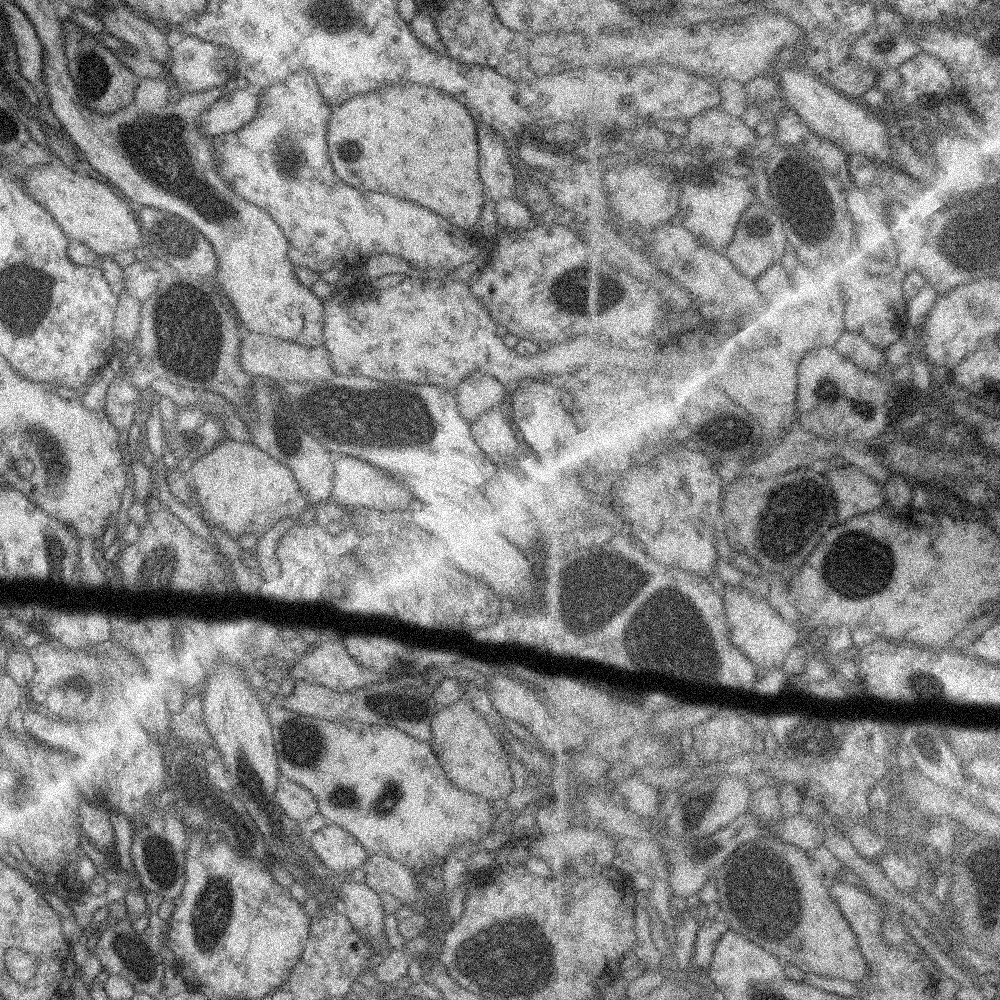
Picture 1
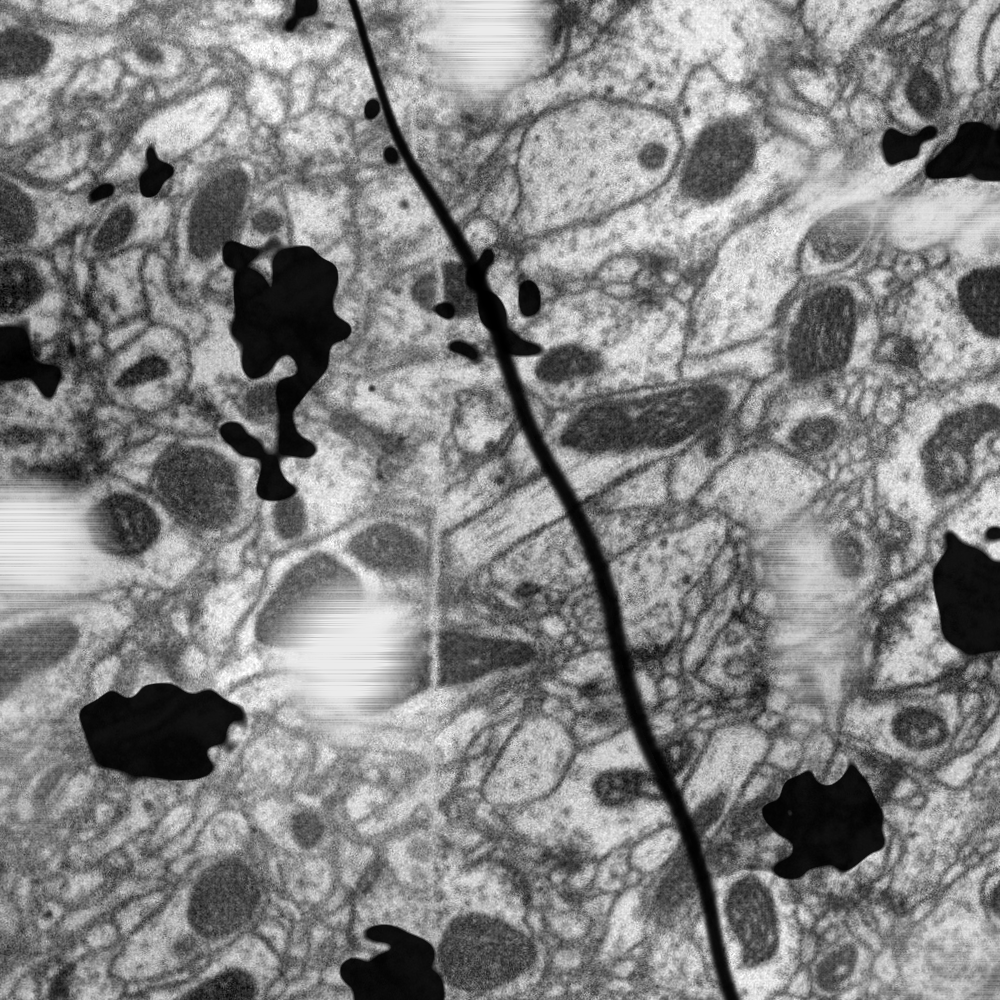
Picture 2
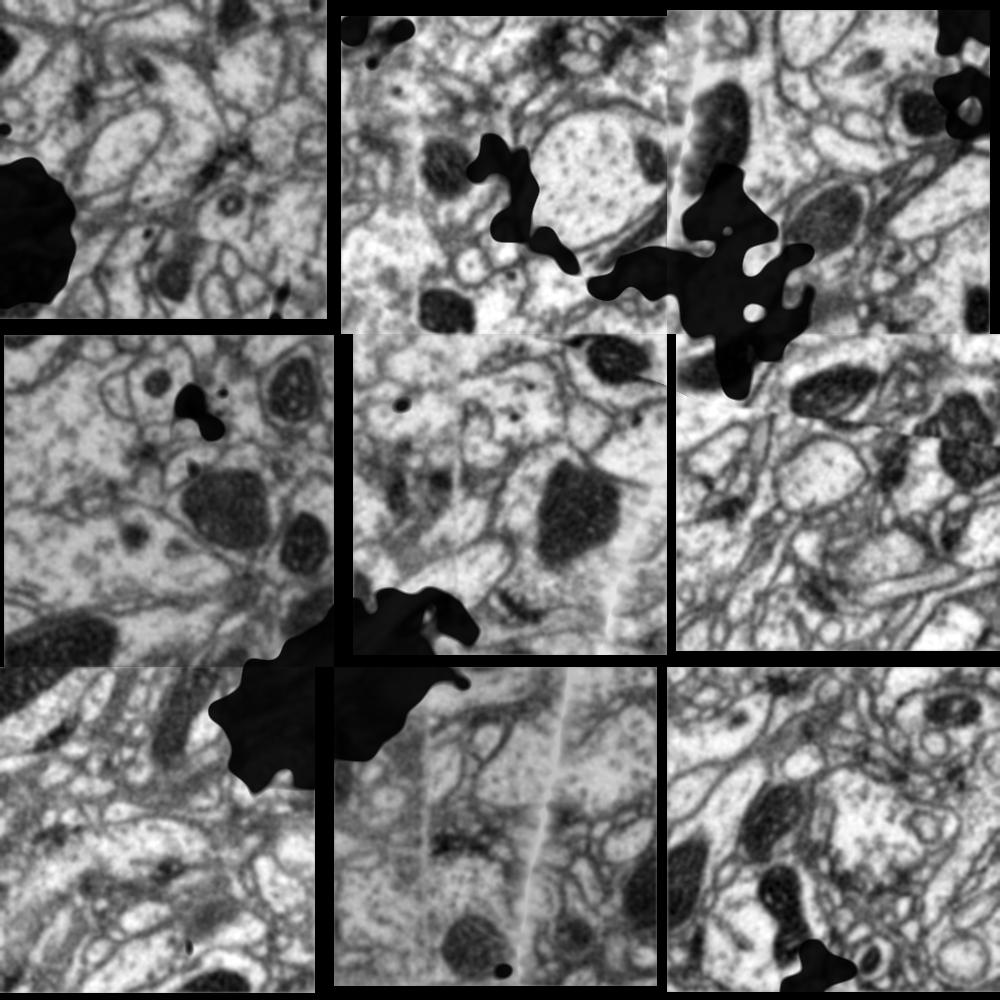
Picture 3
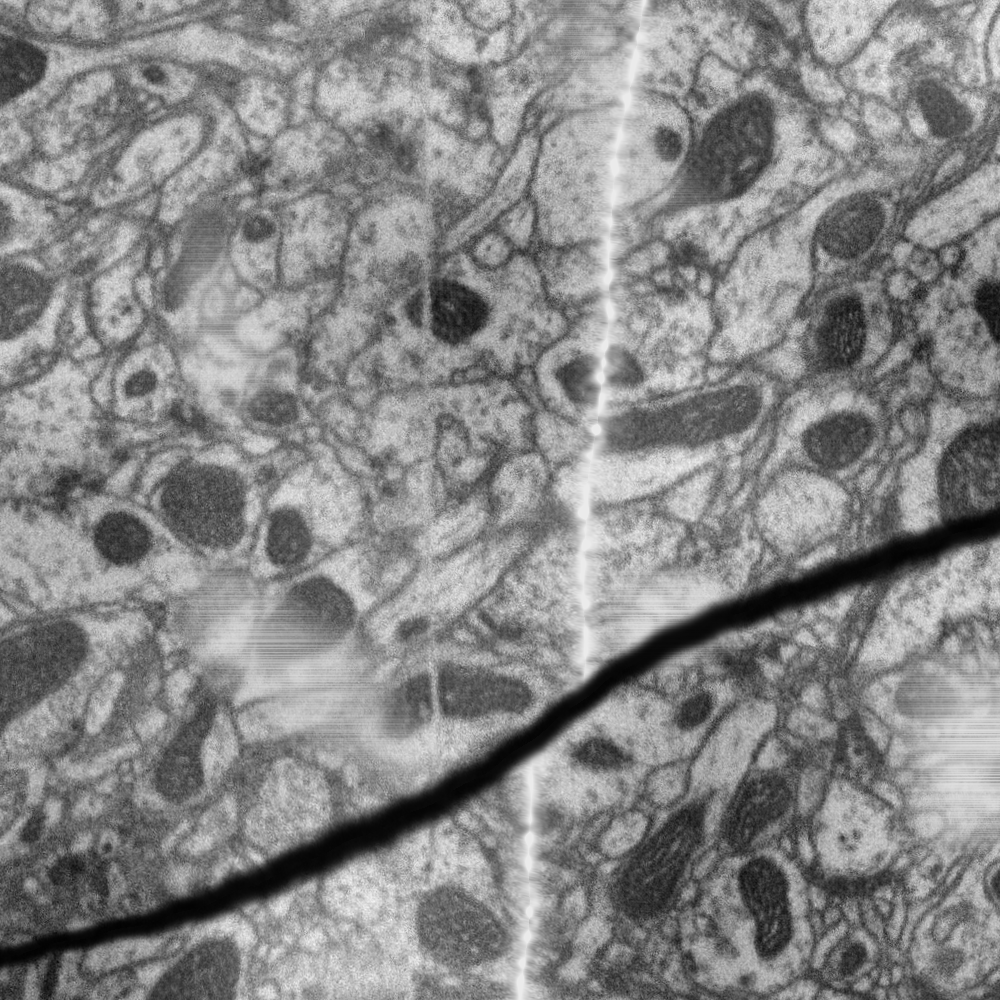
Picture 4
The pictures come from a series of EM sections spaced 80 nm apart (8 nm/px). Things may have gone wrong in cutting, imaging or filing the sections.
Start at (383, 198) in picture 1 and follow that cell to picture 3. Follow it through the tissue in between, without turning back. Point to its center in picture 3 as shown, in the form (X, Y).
(733, 151)

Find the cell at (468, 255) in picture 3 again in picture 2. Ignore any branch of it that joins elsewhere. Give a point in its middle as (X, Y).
(479, 235)

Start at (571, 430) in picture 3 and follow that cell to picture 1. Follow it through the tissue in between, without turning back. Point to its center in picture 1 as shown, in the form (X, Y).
(474, 394)

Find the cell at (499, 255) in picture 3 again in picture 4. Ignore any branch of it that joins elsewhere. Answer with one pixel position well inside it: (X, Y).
(519, 225)

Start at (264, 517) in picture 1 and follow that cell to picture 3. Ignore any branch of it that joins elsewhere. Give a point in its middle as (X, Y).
(825, 473)

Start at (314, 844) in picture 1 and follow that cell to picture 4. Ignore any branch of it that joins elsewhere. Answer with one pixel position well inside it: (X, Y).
(629, 832)

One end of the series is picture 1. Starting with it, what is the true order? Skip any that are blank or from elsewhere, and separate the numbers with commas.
1, 2, 4, 3

